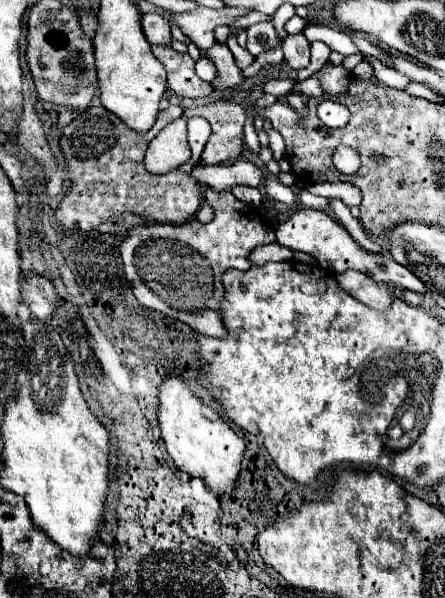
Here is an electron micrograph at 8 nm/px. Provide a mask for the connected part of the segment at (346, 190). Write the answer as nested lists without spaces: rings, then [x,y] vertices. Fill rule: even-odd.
[[[316,183],[316,185],[306,185],[306,189],[314,195],[320,197],[328,197],[328,199],[340,199],[346,207],[358,207],[362,201],[362,193],[360,189],[356,189],[354,185],[348,183]]]

